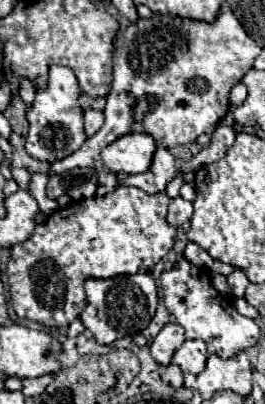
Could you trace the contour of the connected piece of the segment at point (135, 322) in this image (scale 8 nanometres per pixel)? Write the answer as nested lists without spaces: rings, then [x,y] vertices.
[[[147,273],[117,275],[111,279],[87,279],[85,281],[87,307],[81,313],[83,325],[93,333],[95,341],[101,345],[111,345],[125,335],[141,333],[157,307],[157,287]]]

